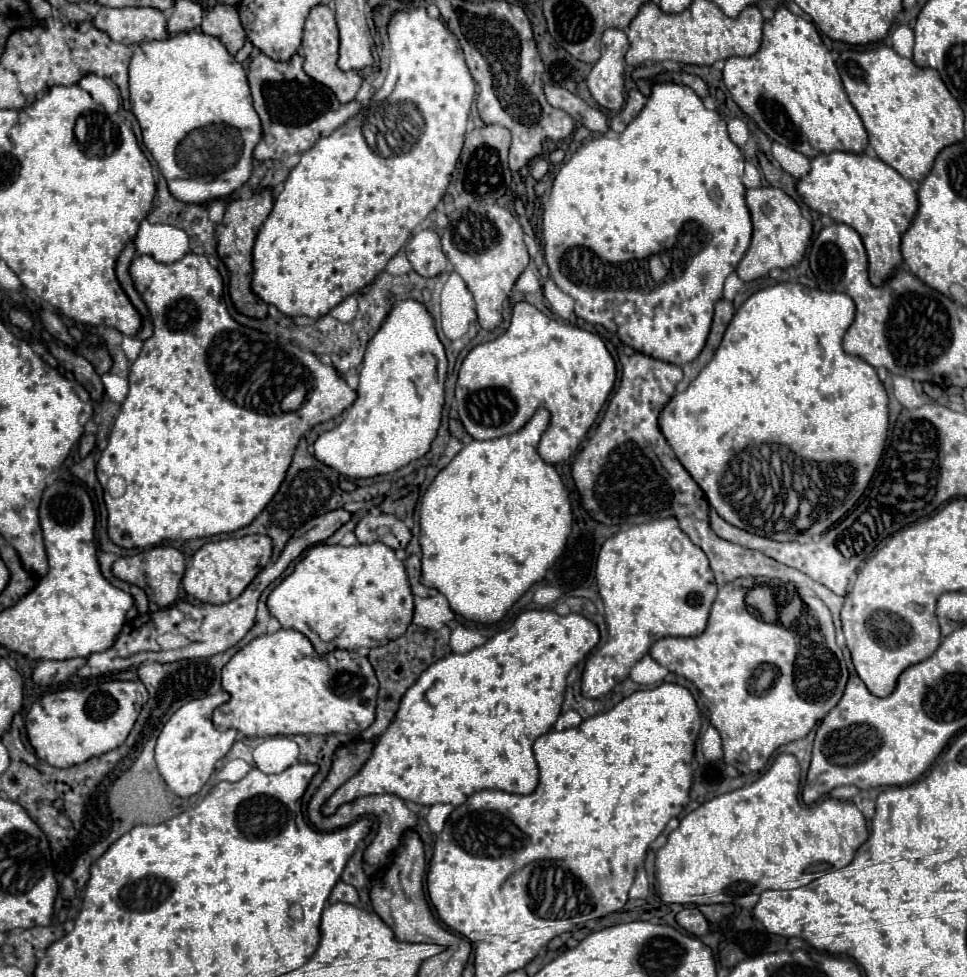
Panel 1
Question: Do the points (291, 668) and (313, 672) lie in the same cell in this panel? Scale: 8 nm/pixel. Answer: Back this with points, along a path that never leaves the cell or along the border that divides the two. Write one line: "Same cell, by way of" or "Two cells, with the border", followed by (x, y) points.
Same cell, by way of (310, 675)

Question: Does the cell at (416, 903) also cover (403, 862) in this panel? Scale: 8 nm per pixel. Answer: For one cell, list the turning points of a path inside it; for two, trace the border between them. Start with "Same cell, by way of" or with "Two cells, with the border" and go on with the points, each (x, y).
Same cell, by way of (408, 890)

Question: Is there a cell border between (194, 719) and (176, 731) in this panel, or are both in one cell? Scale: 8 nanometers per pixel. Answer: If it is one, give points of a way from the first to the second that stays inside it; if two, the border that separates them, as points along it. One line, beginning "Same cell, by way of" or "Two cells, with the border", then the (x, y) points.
Same cell, by way of (184, 726)

